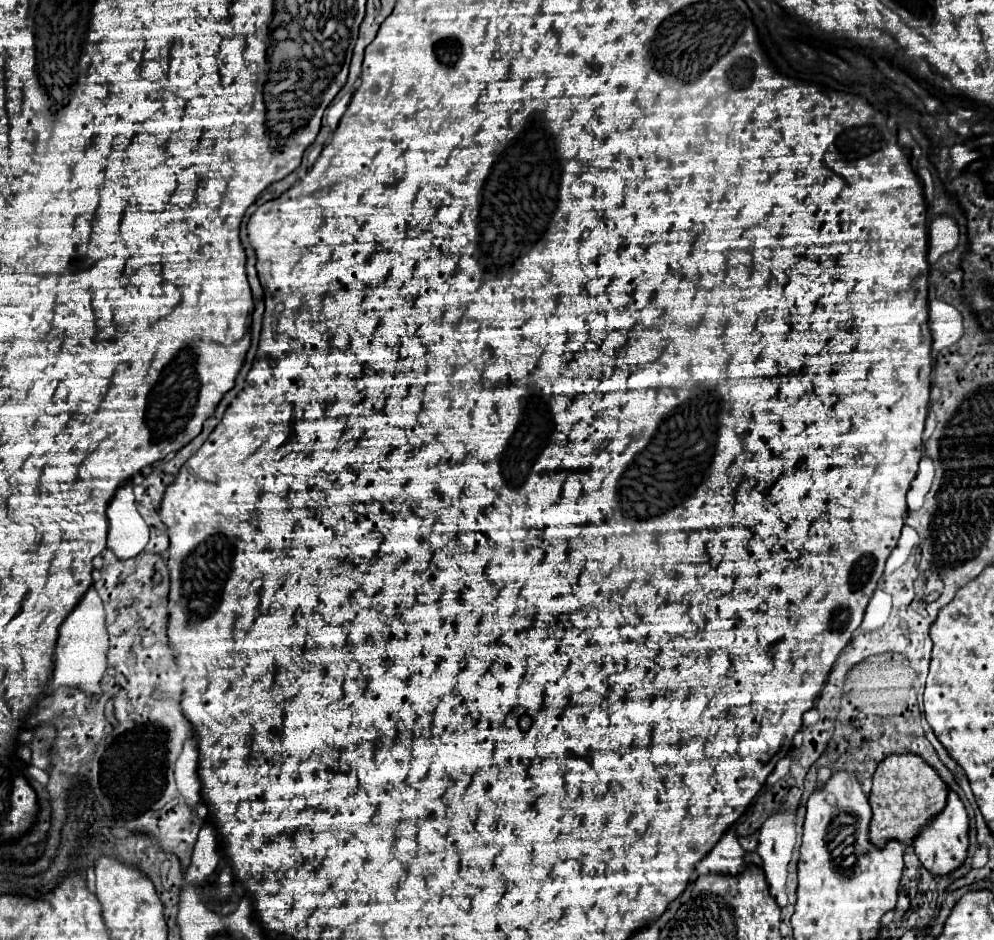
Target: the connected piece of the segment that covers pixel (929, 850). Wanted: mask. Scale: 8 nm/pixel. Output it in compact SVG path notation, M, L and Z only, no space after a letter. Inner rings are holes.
M949 792L945 810L941 814L937 814L937 818L933 818L921 830L921 834L913 842L913 848L915 848L915 854L917 854L919 862L923 864L923 868L929 870L933 876L945 876L945 874L957 870L965 862L967 848L969 848L969 818L967 818L967 810L965 810L963 802L959 800L959 796L955 792Z

